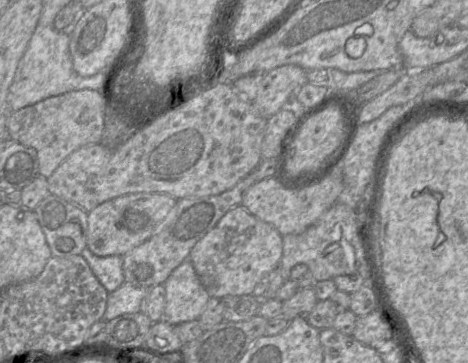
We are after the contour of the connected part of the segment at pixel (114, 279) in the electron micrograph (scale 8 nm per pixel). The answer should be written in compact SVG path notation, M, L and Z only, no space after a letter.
M87 247L82 250L81 255L108 293L113 292L125 282L122 256L99 257L93 254Z

